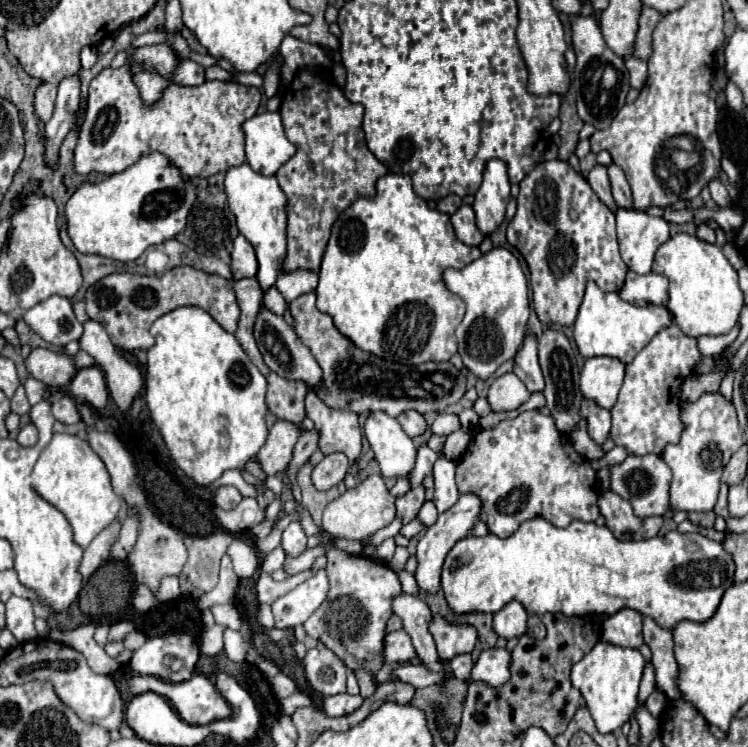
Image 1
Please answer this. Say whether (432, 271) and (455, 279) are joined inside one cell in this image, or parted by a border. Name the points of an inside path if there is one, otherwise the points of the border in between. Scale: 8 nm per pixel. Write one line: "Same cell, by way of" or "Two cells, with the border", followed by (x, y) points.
Two cells, with the border (465, 305), (465, 302), (459, 296), (448, 290), (443, 279), (443, 273), (448, 268), (462, 269), (475, 260)

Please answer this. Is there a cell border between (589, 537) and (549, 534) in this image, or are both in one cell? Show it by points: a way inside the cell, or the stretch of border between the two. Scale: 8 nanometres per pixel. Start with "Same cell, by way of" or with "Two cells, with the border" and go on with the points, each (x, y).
Same cell, by way of (571, 543)

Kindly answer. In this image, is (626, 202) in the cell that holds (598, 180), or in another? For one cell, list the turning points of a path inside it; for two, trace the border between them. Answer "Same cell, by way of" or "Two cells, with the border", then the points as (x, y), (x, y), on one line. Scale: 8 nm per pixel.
Two cells, with the border (607, 167), (608, 176), (612, 187), (613, 199), (616, 201), (618, 208)

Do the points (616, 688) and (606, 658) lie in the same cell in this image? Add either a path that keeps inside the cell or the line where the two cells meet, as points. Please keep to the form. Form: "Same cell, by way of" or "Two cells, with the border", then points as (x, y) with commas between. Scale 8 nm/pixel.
Same cell, by way of (617, 675)

